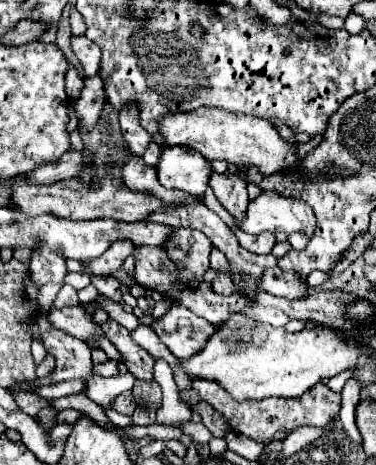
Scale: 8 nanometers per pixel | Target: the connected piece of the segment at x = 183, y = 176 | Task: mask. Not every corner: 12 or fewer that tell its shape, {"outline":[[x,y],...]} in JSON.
{"outline":[[166,146],[156,164],[162,186],[204,196],[210,160]]}

